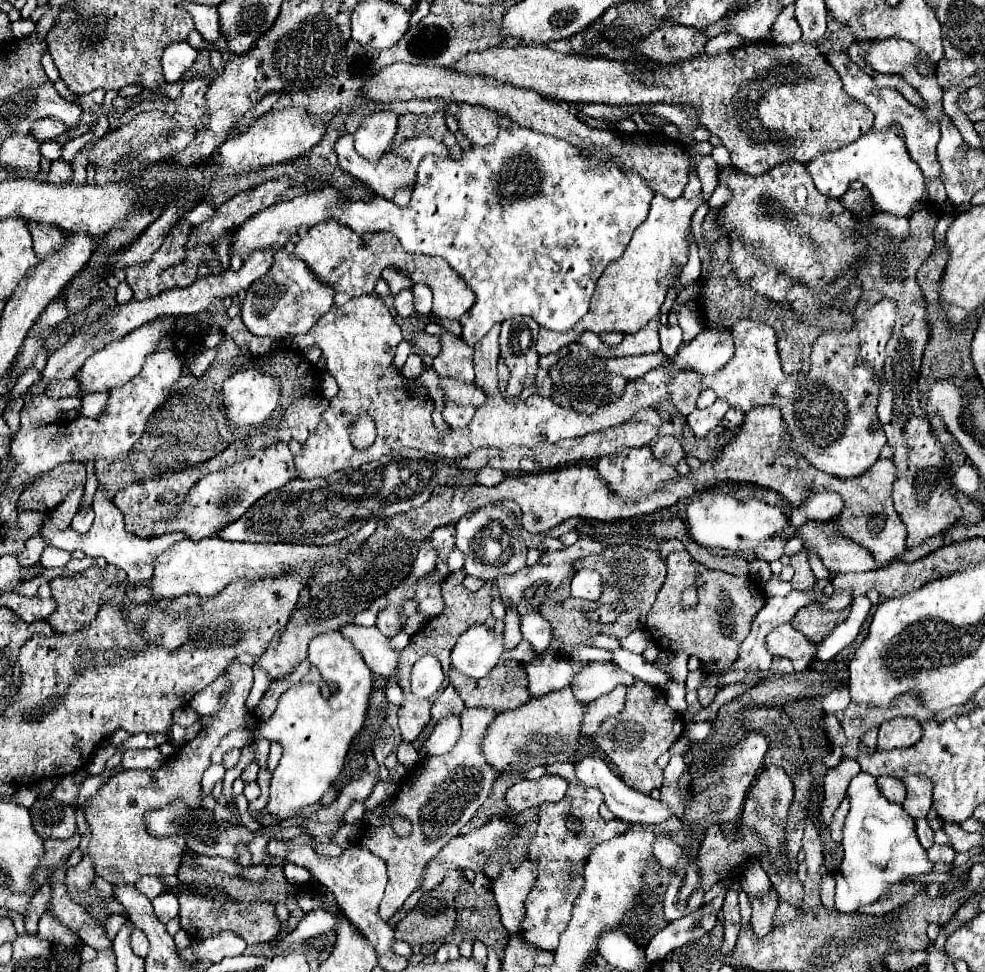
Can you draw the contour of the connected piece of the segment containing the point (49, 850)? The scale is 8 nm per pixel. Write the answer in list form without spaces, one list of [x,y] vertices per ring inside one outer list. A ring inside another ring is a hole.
[[[72,835],[72,839],[46,839],[46,859],[42,861],[42,867],[58,867],[62,861],[70,857],[70,853],[78,847],[81,835]]]

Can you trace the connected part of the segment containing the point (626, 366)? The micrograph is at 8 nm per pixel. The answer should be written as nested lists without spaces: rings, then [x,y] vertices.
[[[650,353],[650,355],[634,355],[634,357],[612,357],[604,359],[606,371],[622,375],[624,379],[636,379],[642,377],[646,371],[660,367],[666,361],[664,353]]]

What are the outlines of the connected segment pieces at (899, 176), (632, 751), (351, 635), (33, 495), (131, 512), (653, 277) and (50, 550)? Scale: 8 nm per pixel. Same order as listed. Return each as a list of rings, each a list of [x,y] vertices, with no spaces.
[[[892,129],[882,133],[866,133],[854,143],[840,147],[838,151],[818,155],[814,161],[808,163],[808,171],[818,191],[834,199],[840,199],[842,193],[848,191],[850,181],[860,179],[864,187],[868,187],[868,191],[872,193],[876,211],[890,213],[896,217],[910,217],[914,211],[928,205],[924,173],[918,167],[918,163],[910,159],[904,139],[898,137]]]
[[[636,681],[628,687],[622,713],[602,723],[600,731],[594,735],[594,743],[604,749],[610,761],[616,763],[616,767],[620,769],[620,777],[626,785],[642,793],[650,793],[652,789],[658,789],[662,785],[662,769],[656,765],[656,759],[668,751],[668,747],[682,735],[682,731],[682,715],[668,707],[664,691],[644,681]]]
[[[348,623],[346,627],[340,627],[340,633],[354,643],[372,673],[378,673],[382,677],[390,677],[394,673],[400,653],[390,647],[388,637],[384,637],[378,627],[360,627]]]
[[[83,463],[60,464],[54,471],[46,473],[38,483],[24,489],[16,503],[16,509],[50,513],[58,507],[62,499],[66,499],[66,495],[78,485],[80,478],[81,482],[86,480],[86,468]]]
[[[194,465],[188,469],[176,471],[176,473],[166,473],[166,475],[154,477],[154,479],[132,483],[130,487],[118,491],[114,497],[114,505],[122,511],[122,515],[126,519],[126,531],[130,531],[138,537],[150,537],[154,531],[154,525],[158,521],[168,521],[178,511],[178,507],[186,501],[190,489],[196,485],[196,481],[202,475],[204,475],[204,467]]]
[[[656,195],[650,203],[650,213],[648,219],[638,227],[634,233],[632,241],[628,243],[624,255],[610,263],[606,271],[602,273],[596,293],[592,297],[590,311],[584,315],[582,321],[576,323],[572,331],[566,333],[554,333],[550,329],[540,327],[538,343],[536,349],[540,355],[554,353],[564,345],[576,343],[578,335],[582,331],[594,331],[594,333],[604,333],[604,331],[618,331],[618,333],[636,333],[642,327],[648,325],[650,319],[654,319],[660,313],[660,307],[666,299],[666,291],[672,287],[672,279],[668,277],[668,269],[672,265],[686,265],[688,259],[688,243],[686,243],[686,233],[690,229],[690,217],[702,203],[702,195],[696,199],[684,199],[678,197],[674,201]]]
[[[46,547],[40,557],[40,565],[50,569],[50,567],[64,567],[70,560],[71,554],[67,551],[56,549],[56,547]]]

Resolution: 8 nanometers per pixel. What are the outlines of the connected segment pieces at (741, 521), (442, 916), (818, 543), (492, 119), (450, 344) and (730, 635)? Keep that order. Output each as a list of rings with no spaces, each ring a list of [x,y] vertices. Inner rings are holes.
[[[704,491],[696,501],[688,505],[688,529],[696,543],[702,547],[722,547],[736,553],[754,553],[758,545],[778,533],[782,533],[790,525],[788,517],[780,507],[768,505],[758,499],[738,501],[724,493]]]
[[[448,871],[444,881],[436,889],[426,891],[420,897],[418,905],[410,913],[406,913],[406,917],[396,925],[396,939],[406,941],[408,945],[416,945],[416,943],[424,945],[424,943],[446,939],[452,933],[452,929],[456,927],[456,903],[454,903],[454,899],[460,891],[462,881],[464,879],[462,879],[460,871]]]
[[[808,521],[798,529],[798,535],[804,537],[804,547],[814,547],[822,563],[834,573],[870,571],[882,567],[874,563],[874,557],[866,549],[856,547],[854,541],[838,533],[832,523],[818,525],[814,521]]]
[[[460,103],[456,119],[458,119],[458,127],[462,135],[468,137],[472,145],[484,147],[498,137],[502,113],[486,109],[482,105]]]
[[[428,323],[424,331],[430,335],[438,335],[442,341],[442,351],[438,357],[434,357],[432,369],[438,375],[474,381],[474,365],[472,365],[474,349],[466,345],[462,339],[454,337],[452,333],[446,333],[438,323]]]
[[[672,551],[666,559],[666,581],[648,613],[646,629],[654,643],[666,651],[686,651],[696,655],[704,665],[714,665],[720,673],[726,673],[738,657],[738,647],[750,633],[752,619],[764,607],[764,593],[748,577],[736,577],[724,571],[712,571],[690,557],[688,551]],[[696,575],[702,577],[702,585],[696,585]],[[688,587],[696,587],[698,603],[684,607],[680,593]]]

